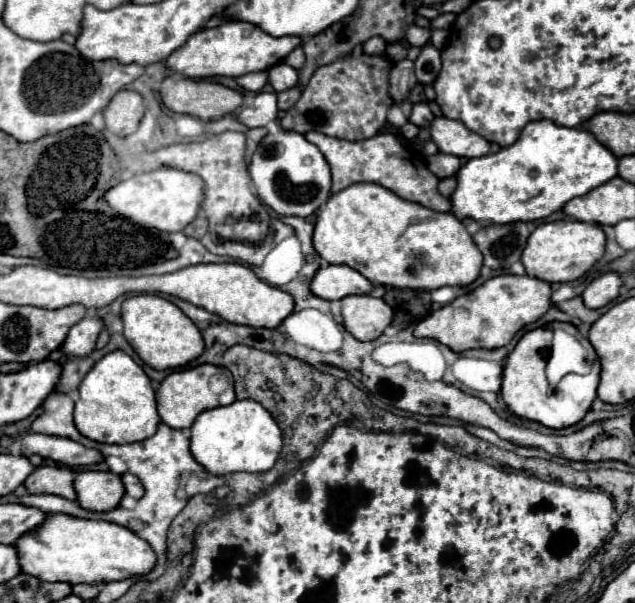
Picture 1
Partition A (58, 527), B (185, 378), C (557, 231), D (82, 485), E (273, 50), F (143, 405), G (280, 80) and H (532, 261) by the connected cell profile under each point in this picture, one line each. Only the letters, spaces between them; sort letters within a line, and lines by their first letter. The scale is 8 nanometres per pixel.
A
B
C H
D
E
F
G

